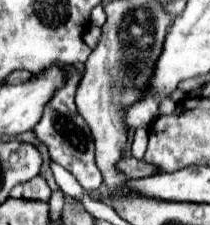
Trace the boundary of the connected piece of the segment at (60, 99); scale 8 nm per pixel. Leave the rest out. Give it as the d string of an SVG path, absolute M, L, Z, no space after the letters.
M69 66L67 72L69 72L67 84L61 90L57 90L57 94L53 96L53 100L47 104L47 108L43 112L43 118L35 126L35 134L49 148L49 154L51 154L53 162L57 162L65 170L69 170L85 190L89 190L89 192L101 190L103 180L101 180L99 168L95 166L95 144L93 144L89 126L77 114L77 108L75 108L75 102L73 102L75 100L77 84L81 80L81 74L73 66Z

